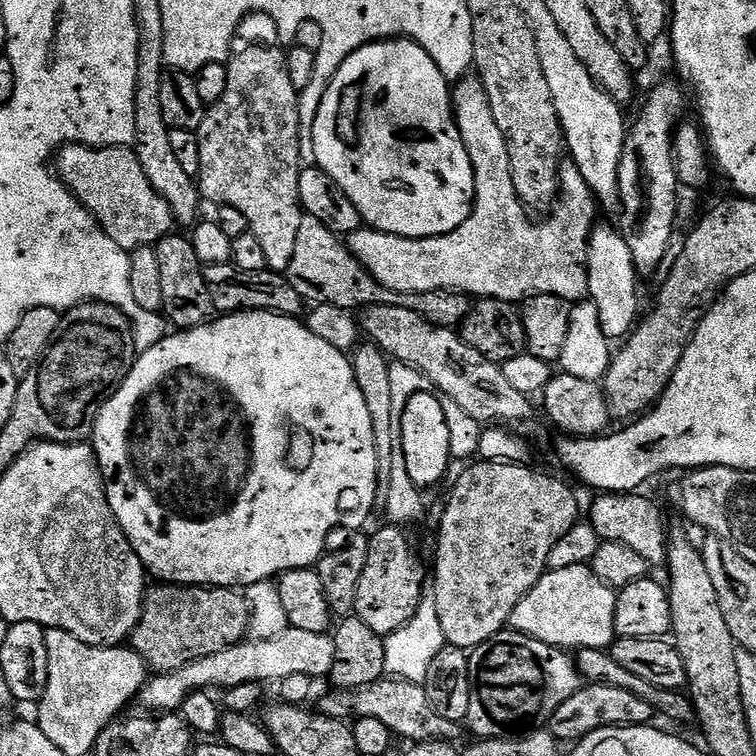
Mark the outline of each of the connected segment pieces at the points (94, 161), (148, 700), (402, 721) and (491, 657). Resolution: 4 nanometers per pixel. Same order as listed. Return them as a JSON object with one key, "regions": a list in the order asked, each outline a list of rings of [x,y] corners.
{"regions":[[[[66,144],[54,160],[54,168],[64,185],[84,204],[84,209],[100,223],[106,234],[131,254],[138,248],[150,248],[161,236],[173,231],[170,206],[150,186],[142,162],[127,148],[87,148],[84,144]]],[[[289,627],[274,638],[245,639],[233,648],[210,654],[201,660],[190,662],[167,674],[153,675],[144,684],[138,697],[143,711],[148,714],[172,714],[180,709],[186,698],[205,690],[227,690],[243,683],[261,683],[266,680],[279,682],[290,678],[290,674],[306,674],[313,678],[327,677],[336,661],[336,642],[328,632],[310,634],[310,630]]],[[[385,678],[376,680],[370,686],[357,688],[352,691],[332,690],[329,696],[320,700],[319,715],[329,716],[335,720],[347,721],[348,715],[353,712],[356,718],[378,718],[385,726],[390,726],[393,737],[400,736],[407,742],[419,742],[421,740],[451,740],[457,739],[462,728],[460,724],[450,722],[430,706],[430,698],[426,694],[423,684],[411,684],[405,680]]],[[[515,630],[494,634],[471,649],[468,661],[470,710],[466,728],[480,740],[510,740],[541,731],[554,710],[582,686],[575,659],[565,649]]]]}

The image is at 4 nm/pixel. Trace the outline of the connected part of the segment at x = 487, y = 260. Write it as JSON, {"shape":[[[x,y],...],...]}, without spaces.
{"shape":[[[469,74],[451,89],[452,107],[456,113],[456,125],[462,134],[466,154],[470,154],[470,166],[474,170],[474,202],[472,213],[458,230],[441,236],[420,240],[408,240],[362,226],[346,237],[348,248],[366,266],[368,273],[382,286],[395,292],[463,292],[472,298],[523,302],[530,296],[557,296],[569,302],[580,302],[588,296],[588,244],[592,230],[598,223],[598,205],[586,178],[571,162],[561,163],[560,191],[555,204],[547,213],[548,220],[535,224],[529,209],[518,198],[510,174],[510,154],[502,130],[494,122],[494,114],[486,96],[484,83]]]}

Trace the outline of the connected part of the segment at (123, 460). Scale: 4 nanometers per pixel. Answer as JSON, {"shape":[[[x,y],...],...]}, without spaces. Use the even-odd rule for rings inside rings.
{"shape":[[[234,312],[224,314],[219,318],[209,319],[207,322],[199,324],[196,328],[176,330],[173,333],[173,336],[168,336],[165,340],[157,339],[155,344],[149,348],[144,348],[137,355],[130,374],[126,374],[126,378],[120,383],[119,390],[108,399],[106,406],[98,414],[96,427],[92,429],[90,437],[91,443],[96,450],[96,461],[100,463],[100,472],[104,475],[104,489],[108,495],[110,510],[114,510],[114,518],[118,518],[118,526],[122,526],[126,538],[134,546],[134,550],[138,554],[140,561],[143,562],[145,569],[151,575],[153,572],[157,576],[155,578],[157,581],[166,584],[187,584],[189,586],[211,586],[213,588],[244,590],[250,584],[263,584],[271,581],[273,578],[279,578],[284,573],[295,568],[313,567],[326,551],[324,543],[327,542],[328,535],[339,524],[344,528],[356,528],[352,530],[363,529],[360,527],[367,522],[368,515],[372,512],[372,507],[377,507],[378,504],[376,498],[378,458],[376,457],[376,447],[374,446],[374,426],[370,422],[370,410],[366,410],[366,398],[362,398],[362,390],[358,390],[358,382],[354,378],[351,359],[345,353],[339,352],[330,342],[318,338],[318,334],[314,334],[309,330],[307,323],[291,316],[280,316],[277,312]]]}

